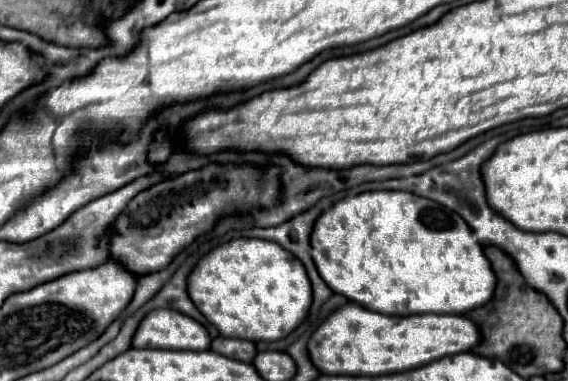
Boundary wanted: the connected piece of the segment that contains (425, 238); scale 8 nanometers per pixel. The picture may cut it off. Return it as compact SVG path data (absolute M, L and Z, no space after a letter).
M366 191L334 203L314 225L312 259L334 293L386 315L466 313L486 305L496 289L490 261L470 225L456 211L408 191Z

